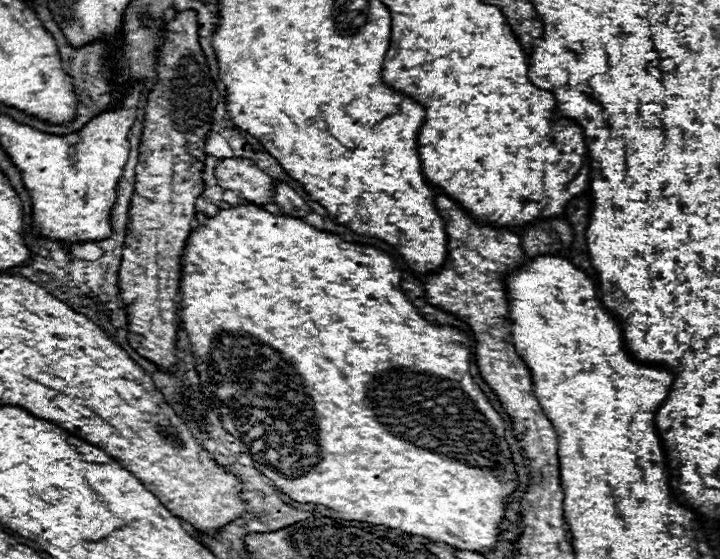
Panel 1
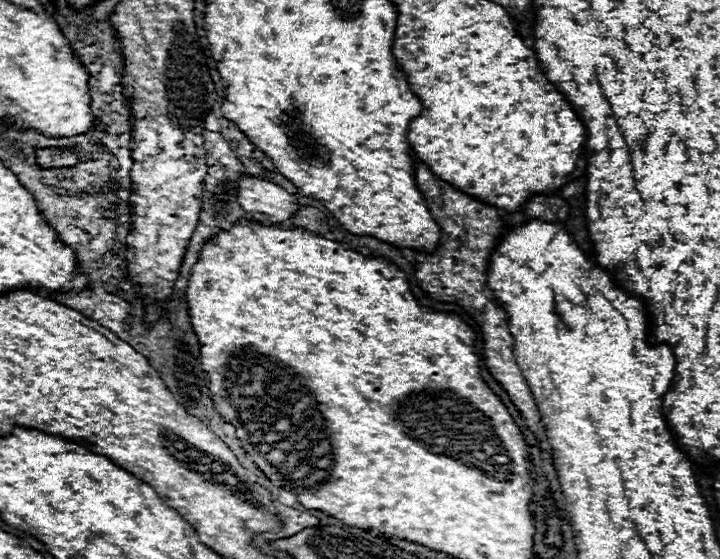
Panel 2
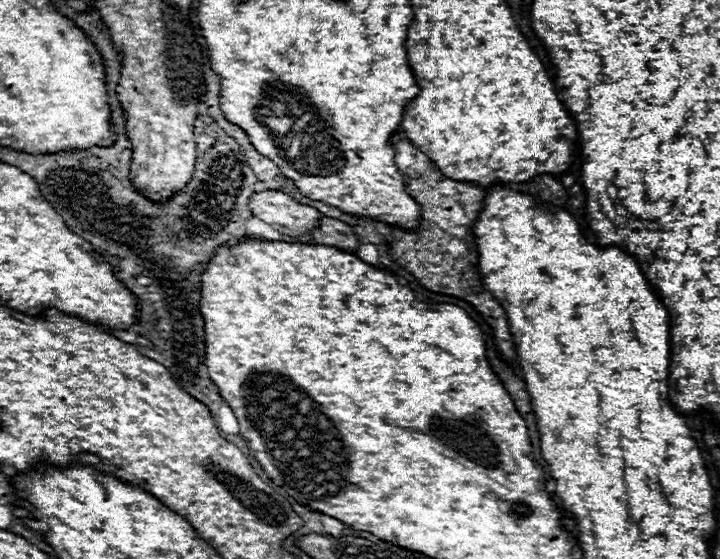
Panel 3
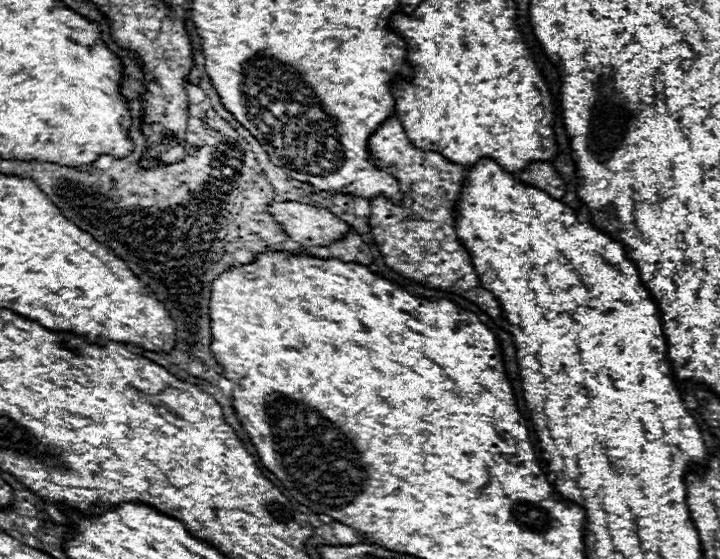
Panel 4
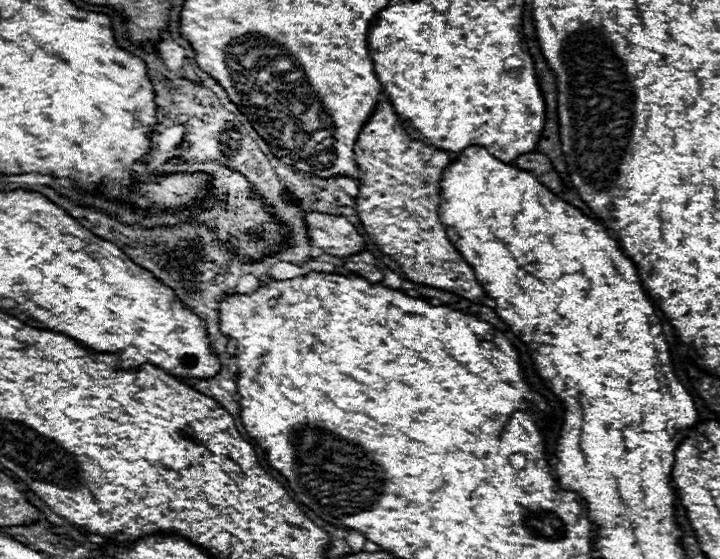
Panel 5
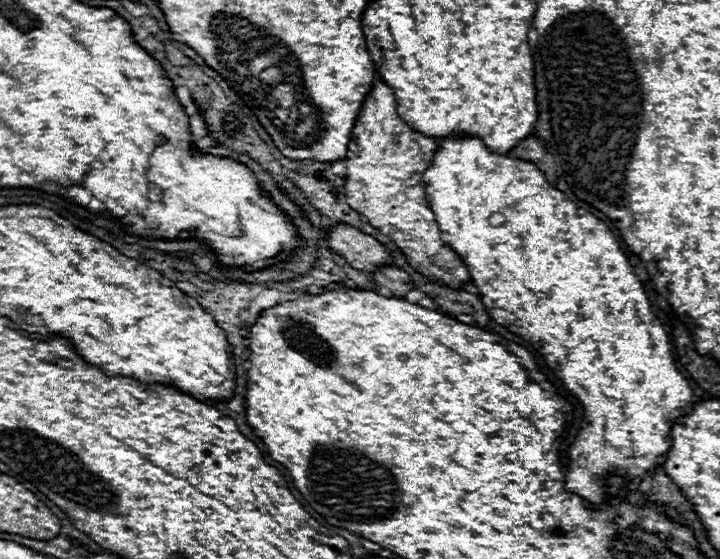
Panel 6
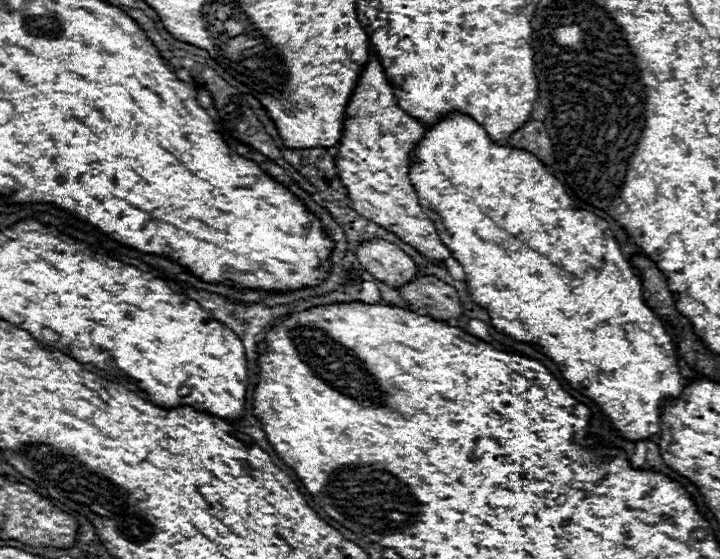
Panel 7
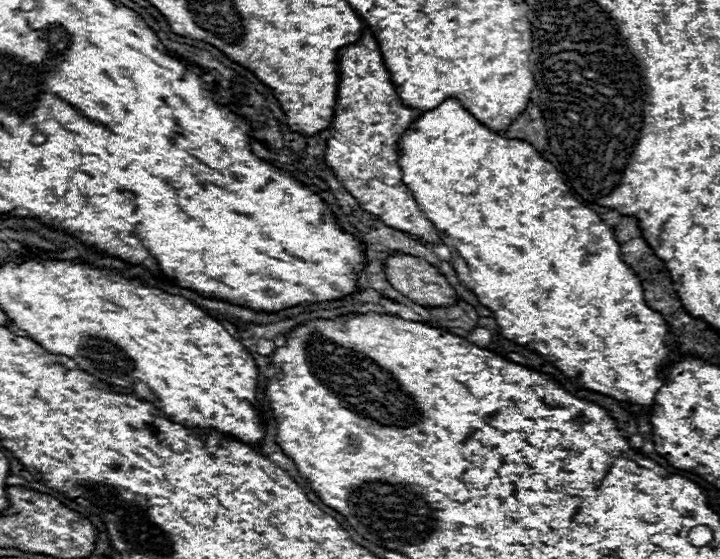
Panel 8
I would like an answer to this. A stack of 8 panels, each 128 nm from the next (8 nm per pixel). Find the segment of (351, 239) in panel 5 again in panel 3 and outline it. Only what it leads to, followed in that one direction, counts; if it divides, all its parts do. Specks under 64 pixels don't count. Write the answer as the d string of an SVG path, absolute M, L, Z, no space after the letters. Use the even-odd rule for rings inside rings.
M278 190L256 192L256 196L250 198L250 208L256 218L290 238L310 234L322 218L322 212L316 208L300 204L292 196Z

